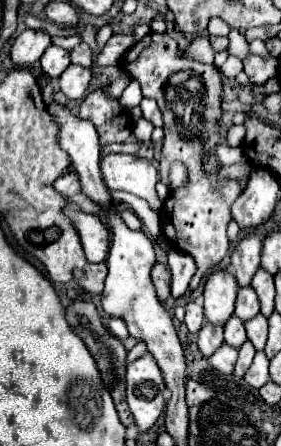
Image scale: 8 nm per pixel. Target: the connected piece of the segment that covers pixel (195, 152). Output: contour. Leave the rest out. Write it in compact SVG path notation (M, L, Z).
M148 33L142 41L134 43L124 55L124 71L130 73L142 85L142 95L156 99L164 115L164 143L160 155L160 181L170 187L170 167L172 161L182 161L188 171L188 181L172 189L160 209L160 223L166 241L172 249L190 255L196 263L196 273L190 281L194 291L200 279L214 269L228 253L226 225L230 223L230 207L240 195L238 181L218 183L216 181L216 155L214 147L222 143L220 117L222 117L222 73L218 67L196 63L178 57L178 45L168 33Z

